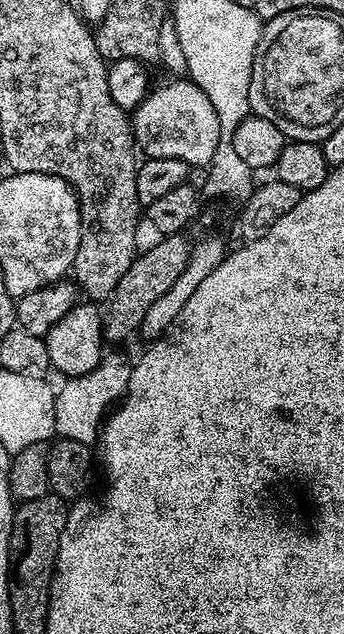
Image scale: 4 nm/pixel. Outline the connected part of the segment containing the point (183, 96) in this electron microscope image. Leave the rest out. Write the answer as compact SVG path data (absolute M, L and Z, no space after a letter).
M167 80L164 86L150 91L143 103L133 111L133 133L138 149L149 158L172 158L187 163L188 167L206 167L214 162L217 144L219 143L219 121L217 112L213 112L213 104L209 104L209 96L201 92L196 82L190 80Z

